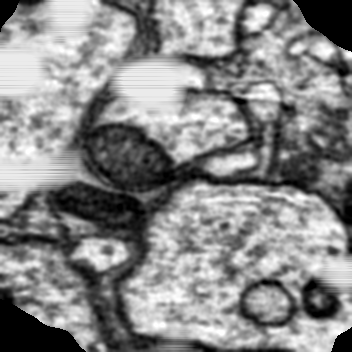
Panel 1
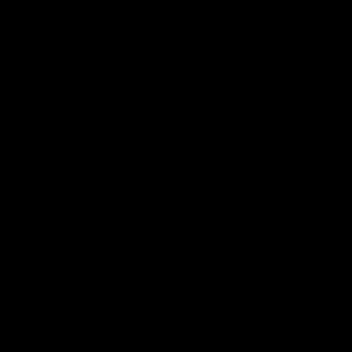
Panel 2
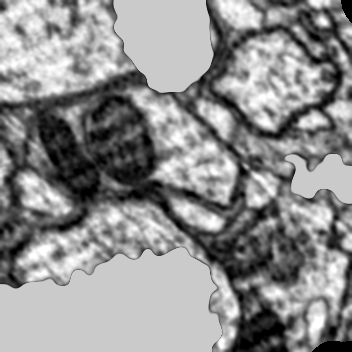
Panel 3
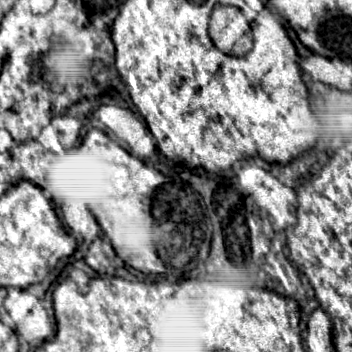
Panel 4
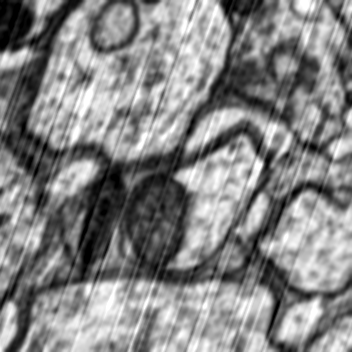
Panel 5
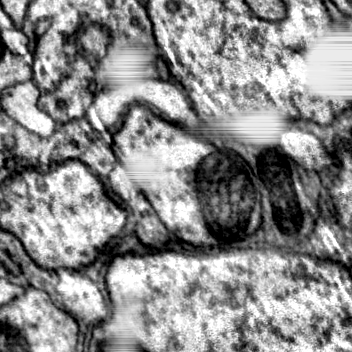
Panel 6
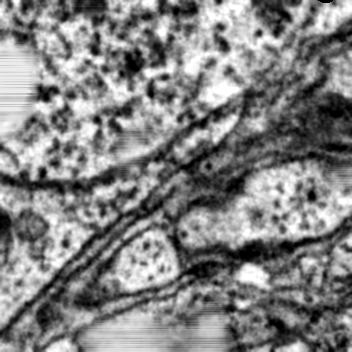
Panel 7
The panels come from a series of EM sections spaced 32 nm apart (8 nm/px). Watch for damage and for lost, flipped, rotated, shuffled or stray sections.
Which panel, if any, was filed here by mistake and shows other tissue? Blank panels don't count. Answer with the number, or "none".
7

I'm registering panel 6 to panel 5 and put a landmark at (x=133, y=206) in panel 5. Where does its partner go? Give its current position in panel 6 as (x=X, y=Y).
(x=248, y=180)

